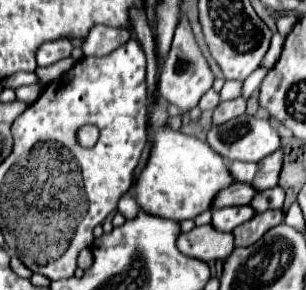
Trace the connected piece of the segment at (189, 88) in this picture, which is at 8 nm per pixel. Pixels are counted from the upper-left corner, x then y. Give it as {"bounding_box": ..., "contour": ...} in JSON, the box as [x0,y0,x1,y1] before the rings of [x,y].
{"bounding_box":[159,17,215,113],"contour":[[[183,17],[177,25],[169,57],[167,57],[167,61],[161,69],[161,75],[159,75],[159,95],[165,97],[171,105],[177,105],[183,113],[187,113],[189,109],[193,109],[199,103],[201,95],[207,89],[211,89],[213,81],[215,81],[215,77],[207,65],[207,59],[203,57],[203,53],[199,49],[199,43],[197,43],[195,33],[189,25],[189,19]]]}

